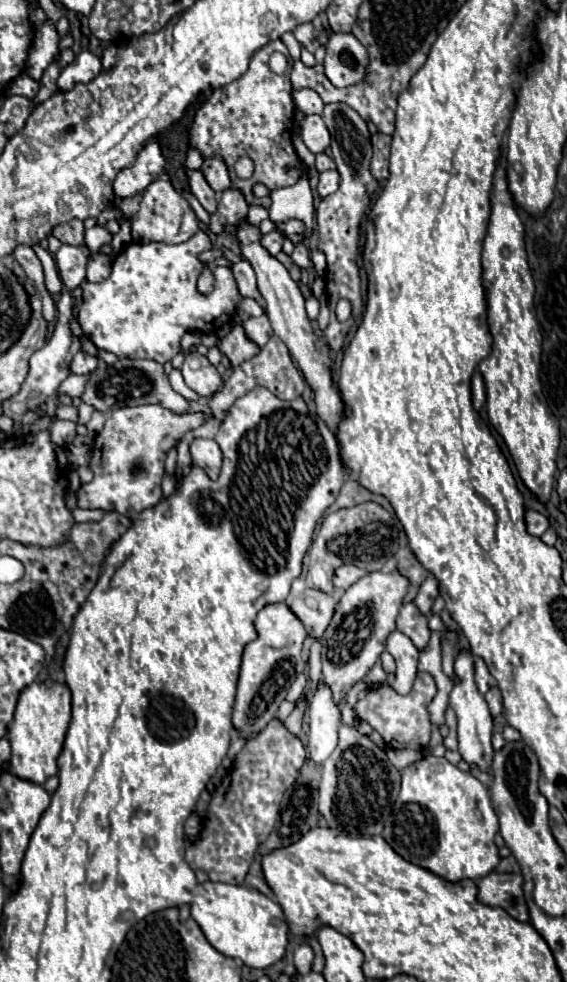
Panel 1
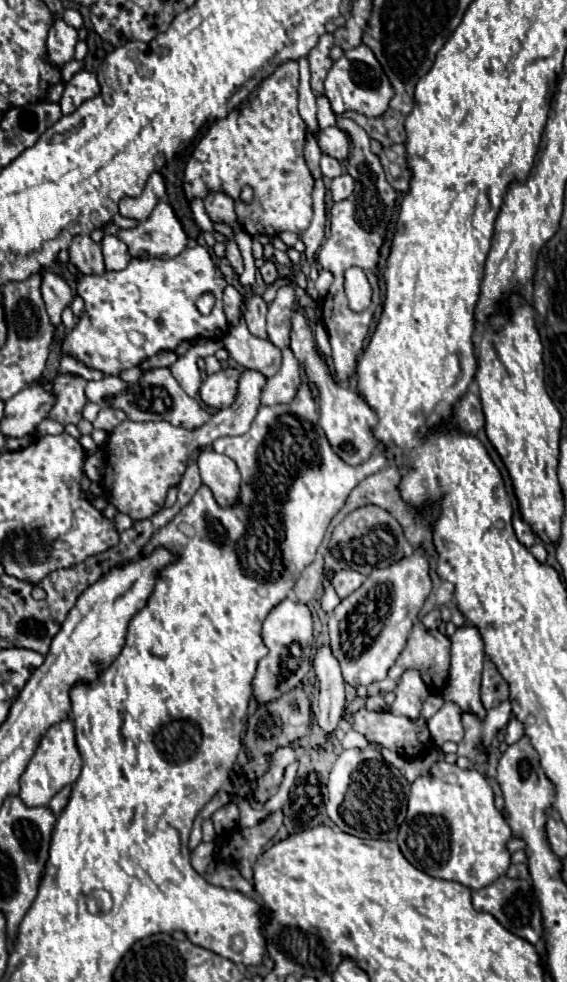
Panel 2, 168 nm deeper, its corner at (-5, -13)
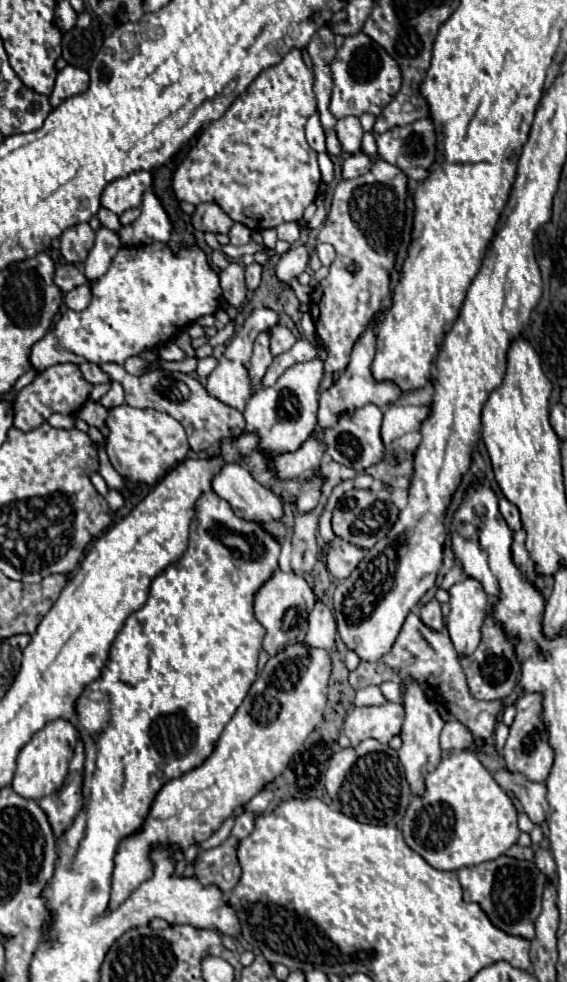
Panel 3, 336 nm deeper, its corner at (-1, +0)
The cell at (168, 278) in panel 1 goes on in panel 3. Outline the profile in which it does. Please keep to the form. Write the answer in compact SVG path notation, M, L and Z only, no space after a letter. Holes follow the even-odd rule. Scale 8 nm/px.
M152 243L144 247L122 247L108 273L92 285L92 303L84 311L66 311L60 321L50 329L38 343L30 349L32 367L42 373L44 369L56 363L118 363L124 365L128 357L140 355L142 351L158 349L160 345L172 341L182 327L194 323L202 315L212 315L220 307L220 281L218 275L210 269L206 255L200 247L182 247L176 255L172 255L164 243Z

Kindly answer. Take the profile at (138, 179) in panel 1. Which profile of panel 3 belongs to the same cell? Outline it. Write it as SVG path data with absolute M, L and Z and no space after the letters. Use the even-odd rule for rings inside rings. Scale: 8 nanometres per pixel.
M148 171L130 173L104 187L100 205L116 215L122 215L132 207L140 207L142 195L146 189L150 189L150 185L152 185L152 175Z

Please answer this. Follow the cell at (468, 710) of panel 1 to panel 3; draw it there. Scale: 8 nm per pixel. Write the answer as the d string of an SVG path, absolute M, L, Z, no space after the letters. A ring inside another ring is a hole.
M466 577L464 581L452 585L448 593L450 593L450 615L446 617L446 627L450 639L460 657L470 655L478 647L480 629L490 599L480 581L472 577Z

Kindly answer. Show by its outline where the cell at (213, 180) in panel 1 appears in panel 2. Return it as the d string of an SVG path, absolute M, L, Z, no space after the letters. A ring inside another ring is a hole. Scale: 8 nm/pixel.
M208 192L204 198L204 208L212 220L228 222L232 228L236 228L236 212L234 212L234 200L230 200L224 192Z

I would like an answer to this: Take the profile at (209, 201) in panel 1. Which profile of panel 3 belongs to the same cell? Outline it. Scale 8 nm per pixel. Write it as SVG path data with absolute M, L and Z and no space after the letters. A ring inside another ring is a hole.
M230 263L220 273L220 287L226 303L234 309L242 309L246 303L246 285L244 285L244 267L240 263Z

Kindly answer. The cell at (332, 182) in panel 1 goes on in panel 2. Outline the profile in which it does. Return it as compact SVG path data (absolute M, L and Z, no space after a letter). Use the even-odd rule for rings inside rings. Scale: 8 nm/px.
M342 174L338 178L332 180L332 186L330 186L330 192L332 192L332 200L334 202L340 202L340 200L346 200L354 190L354 180L350 174Z

